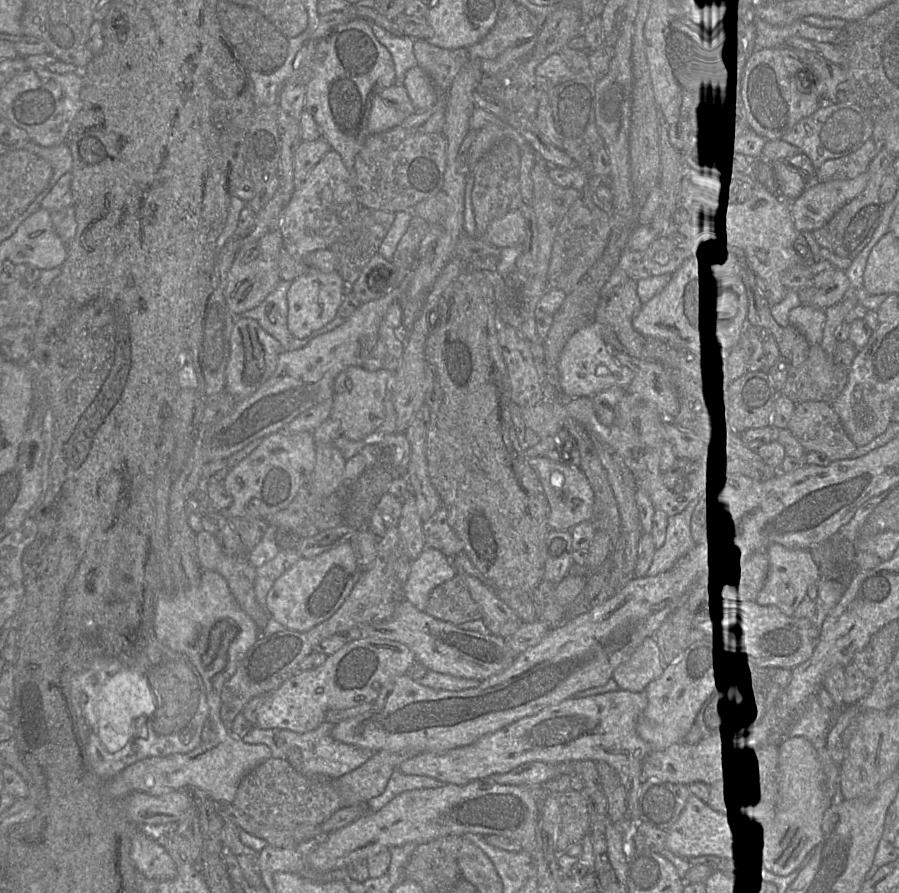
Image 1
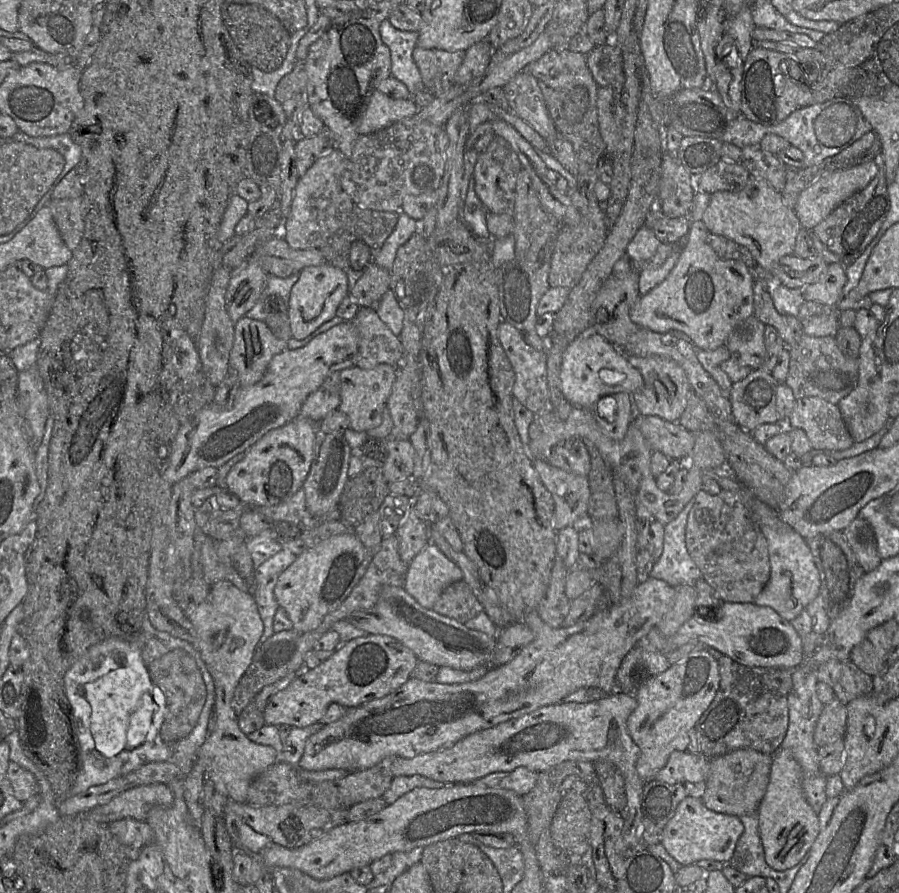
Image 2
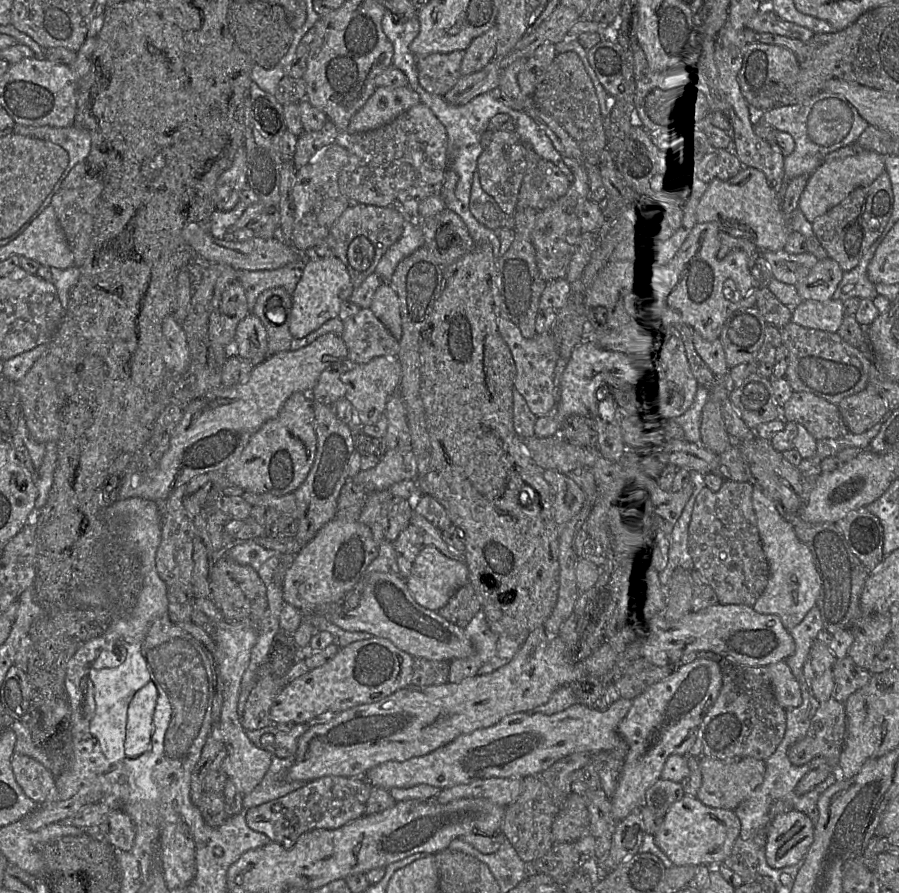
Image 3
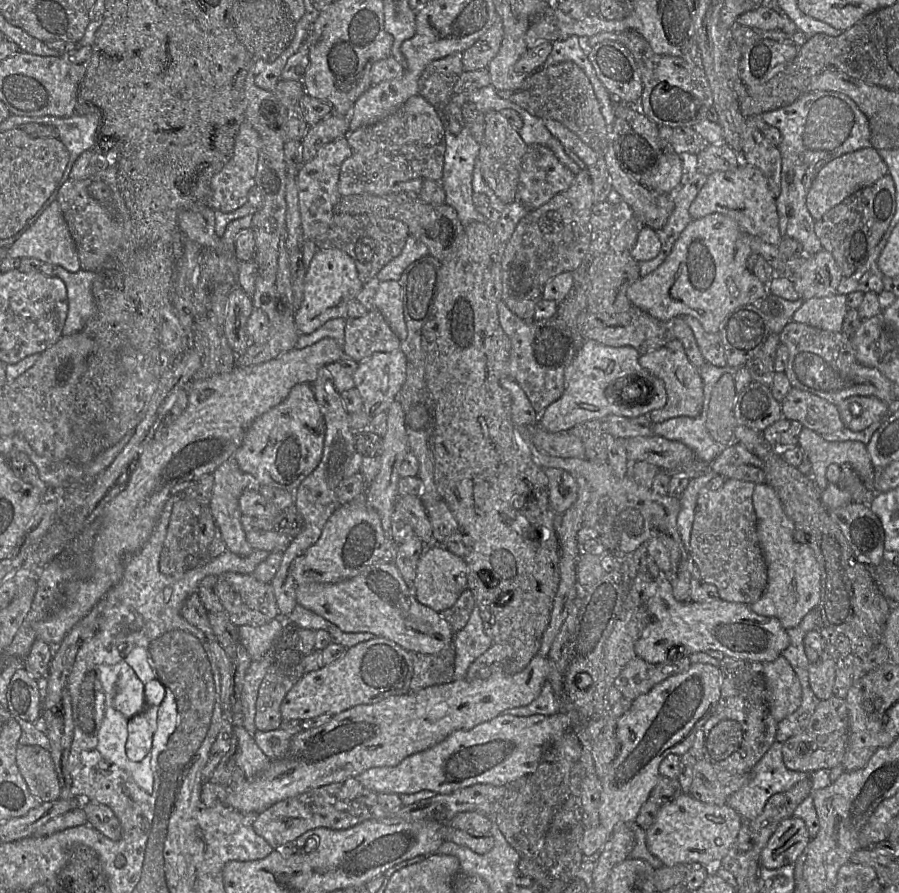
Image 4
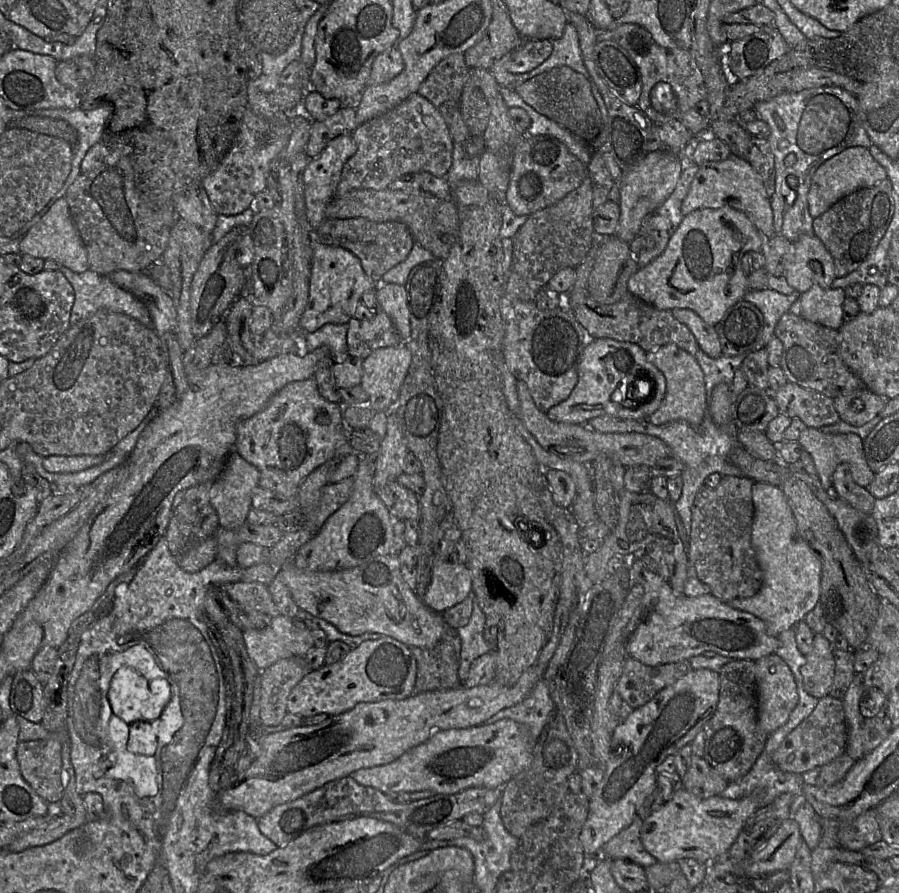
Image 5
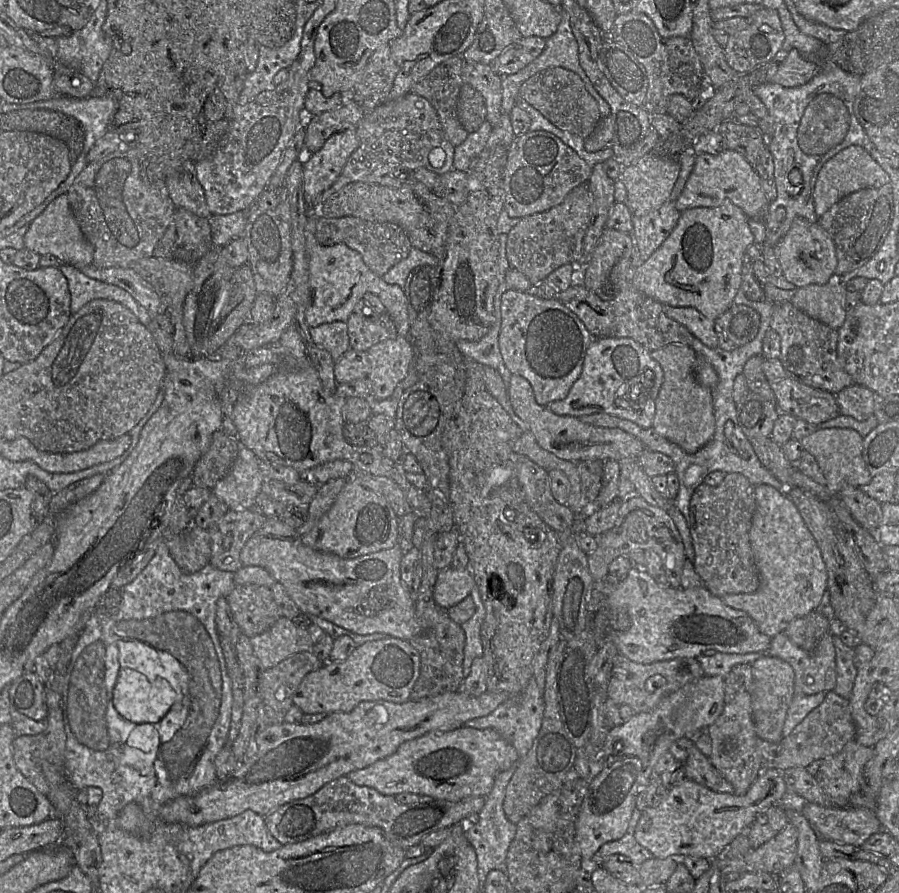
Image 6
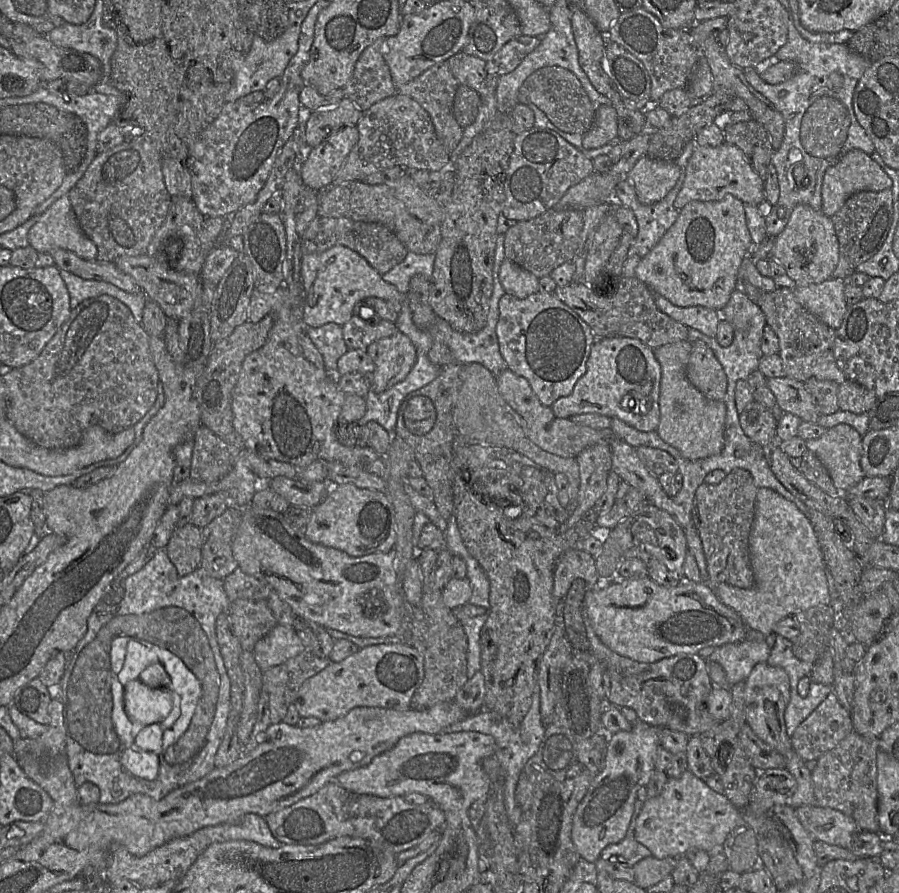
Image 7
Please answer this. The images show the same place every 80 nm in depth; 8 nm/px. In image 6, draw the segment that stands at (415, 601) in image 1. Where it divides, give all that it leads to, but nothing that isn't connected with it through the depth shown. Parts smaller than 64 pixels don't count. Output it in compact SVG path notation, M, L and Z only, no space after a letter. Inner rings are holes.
M451 566L438 572L433 593L434 601L443 610L448 610L471 594L475 585L469 568L456 570Z

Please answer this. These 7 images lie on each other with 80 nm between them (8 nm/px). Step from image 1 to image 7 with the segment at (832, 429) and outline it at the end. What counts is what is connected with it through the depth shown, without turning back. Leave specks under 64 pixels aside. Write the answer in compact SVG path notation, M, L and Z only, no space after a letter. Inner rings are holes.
M788 376L768 378L767 382L783 413L794 414L804 422L817 423L821 413L804 382Z

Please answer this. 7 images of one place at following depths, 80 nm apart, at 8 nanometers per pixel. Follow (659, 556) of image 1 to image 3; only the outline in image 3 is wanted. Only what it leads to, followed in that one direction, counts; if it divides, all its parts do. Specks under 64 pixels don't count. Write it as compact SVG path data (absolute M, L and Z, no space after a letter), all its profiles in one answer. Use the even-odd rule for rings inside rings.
M691 474L694 490L669 533L667 565L665 568L658 570L663 576L668 576L669 573L678 567L689 571L694 570L693 559L689 551L689 524L697 496L705 487L703 476L700 474Z

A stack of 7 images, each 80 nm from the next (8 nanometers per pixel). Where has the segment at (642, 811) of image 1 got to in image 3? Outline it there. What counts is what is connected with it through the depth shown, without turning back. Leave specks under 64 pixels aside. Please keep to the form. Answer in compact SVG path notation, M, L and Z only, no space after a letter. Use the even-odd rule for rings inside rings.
M658 779L645 793L644 806L664 817L670 806L685 795L682 784L667 779Z

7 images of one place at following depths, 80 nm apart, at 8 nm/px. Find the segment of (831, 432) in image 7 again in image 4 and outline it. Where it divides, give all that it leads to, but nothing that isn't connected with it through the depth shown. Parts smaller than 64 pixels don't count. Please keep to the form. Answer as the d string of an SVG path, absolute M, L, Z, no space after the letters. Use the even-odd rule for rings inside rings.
M803 427L799 435L798 446L804 456L811 464L811 476L820 491L824 490L829 484L826 477L826 470L833 463L847 463L858 474L861 481L867 488L874 488L878 470L875 469L871 458L867 452L867 446L859 441L829 442L822 435Z

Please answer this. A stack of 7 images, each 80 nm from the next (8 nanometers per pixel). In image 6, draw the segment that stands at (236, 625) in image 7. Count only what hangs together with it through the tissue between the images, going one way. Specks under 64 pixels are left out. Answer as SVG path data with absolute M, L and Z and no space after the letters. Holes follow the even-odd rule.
M236 585L225 599L240 633L248 638L265 632L280 617L268 587Z

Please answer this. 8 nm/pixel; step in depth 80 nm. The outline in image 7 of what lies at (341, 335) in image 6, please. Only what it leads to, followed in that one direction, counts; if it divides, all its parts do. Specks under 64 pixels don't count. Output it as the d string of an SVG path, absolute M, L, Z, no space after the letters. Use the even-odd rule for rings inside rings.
M327 323L317 328L306 328L307 334L322 354L325 369L334 374L338 359L348 351L341 325Z

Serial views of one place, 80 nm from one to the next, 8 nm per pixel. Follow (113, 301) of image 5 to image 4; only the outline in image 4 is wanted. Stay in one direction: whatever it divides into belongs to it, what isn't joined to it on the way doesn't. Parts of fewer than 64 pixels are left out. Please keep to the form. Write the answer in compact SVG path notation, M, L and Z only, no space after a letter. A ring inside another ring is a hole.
M56 266L55 275L66 286L68 312L62 335L70 335L83 330L85 324L96 313L96 304L92 293L93 281L98 271L79 270L70 272Z

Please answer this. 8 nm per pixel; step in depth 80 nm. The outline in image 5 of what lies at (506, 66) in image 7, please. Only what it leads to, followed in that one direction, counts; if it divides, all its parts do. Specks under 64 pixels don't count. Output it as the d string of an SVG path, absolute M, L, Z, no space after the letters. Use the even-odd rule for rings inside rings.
M524 39L511 52L507 70L513 74L529 72L543 63L552 53L553 40Z

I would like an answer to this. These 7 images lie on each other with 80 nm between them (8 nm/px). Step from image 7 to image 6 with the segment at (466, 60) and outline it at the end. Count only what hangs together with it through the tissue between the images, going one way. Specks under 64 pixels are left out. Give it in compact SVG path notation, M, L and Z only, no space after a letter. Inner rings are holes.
M465 62L462 77L484 98L486 120L493 128L498 126L502 120L502 77L494 73L490 65L477 62Z

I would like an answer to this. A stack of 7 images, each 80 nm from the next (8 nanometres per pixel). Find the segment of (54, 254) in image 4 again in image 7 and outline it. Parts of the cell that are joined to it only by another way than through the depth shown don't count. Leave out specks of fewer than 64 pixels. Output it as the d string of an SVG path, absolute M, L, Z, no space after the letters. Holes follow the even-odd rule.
M68 195L60 197L39 216L29 230L28 241L38 253L51 253L61 248L85 260L94 260L98 254L95 243L81 229Z

